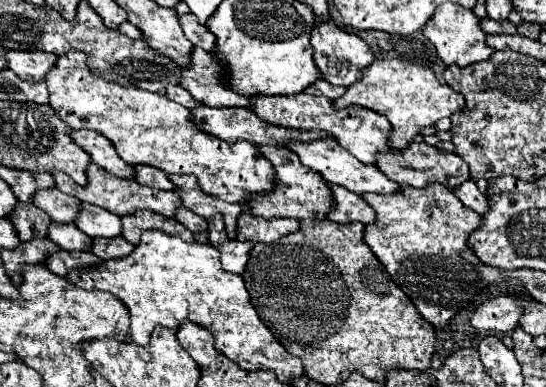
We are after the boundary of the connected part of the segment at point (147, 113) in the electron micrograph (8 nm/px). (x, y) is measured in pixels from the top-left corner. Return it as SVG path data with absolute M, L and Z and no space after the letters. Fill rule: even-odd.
M70 51L70 55L62 55L54 71L46 75L50 105L72 129L102 133L114 143L126 163L150 165L170 175L196 175L208 195L228 203L244 207L256 193L276 189L276 171L254 145L244 141L232 145L198 129L192 113L168 97L100 79L90 71L86 59L82 51Z

